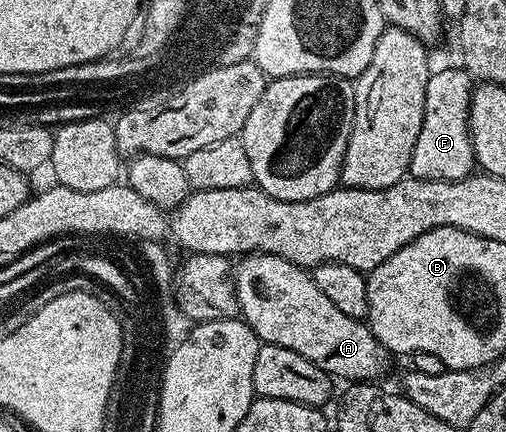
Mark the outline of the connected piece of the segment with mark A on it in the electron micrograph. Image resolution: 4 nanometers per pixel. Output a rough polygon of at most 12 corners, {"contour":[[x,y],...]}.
{"contour":[[240,257],[239,313],[260,343],[332,379],[379,380],[389,351],[296,262]]}

